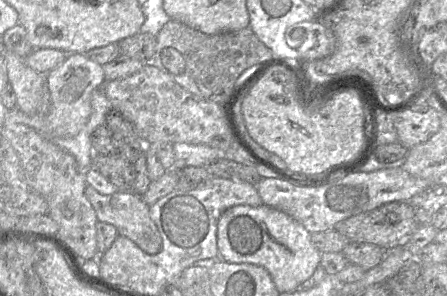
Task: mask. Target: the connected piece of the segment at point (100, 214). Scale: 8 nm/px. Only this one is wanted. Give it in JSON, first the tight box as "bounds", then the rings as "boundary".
{"bounds":[85,185,161,254],"boundary":[[[86,185],[85,195],[95,210],[98,221],[113,225],[118,235],[133,241],[140,249],[148,254],[156,254],[161,248],[161,236],[150,218],[149,205],[141,196],[134,192],[117,191],[114,194],[103,195],[92,186]]]}

